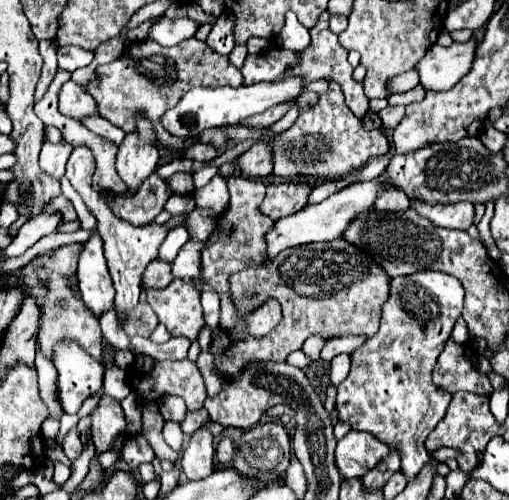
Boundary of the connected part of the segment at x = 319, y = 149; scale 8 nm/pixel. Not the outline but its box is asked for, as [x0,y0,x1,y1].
[273,82,389,178]

